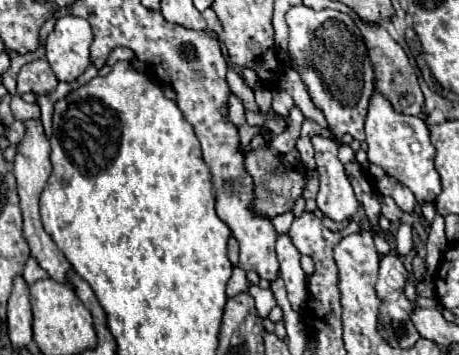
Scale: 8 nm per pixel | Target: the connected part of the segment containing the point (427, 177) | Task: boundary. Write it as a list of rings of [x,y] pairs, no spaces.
[[[376,90],[366,118],[366,144],[370,164],[380,166],[388,176],[406,184],[420,206],[434,202],[440,194],[440,176],[434,168],[434,146],[430,142],[430,132],[422,118],[398,114]]]

